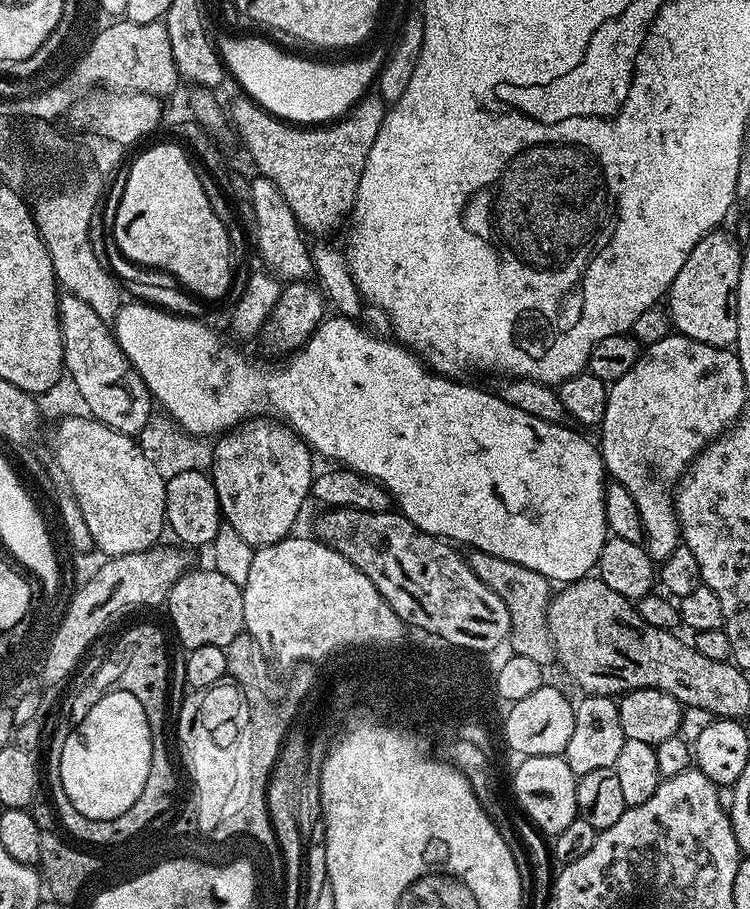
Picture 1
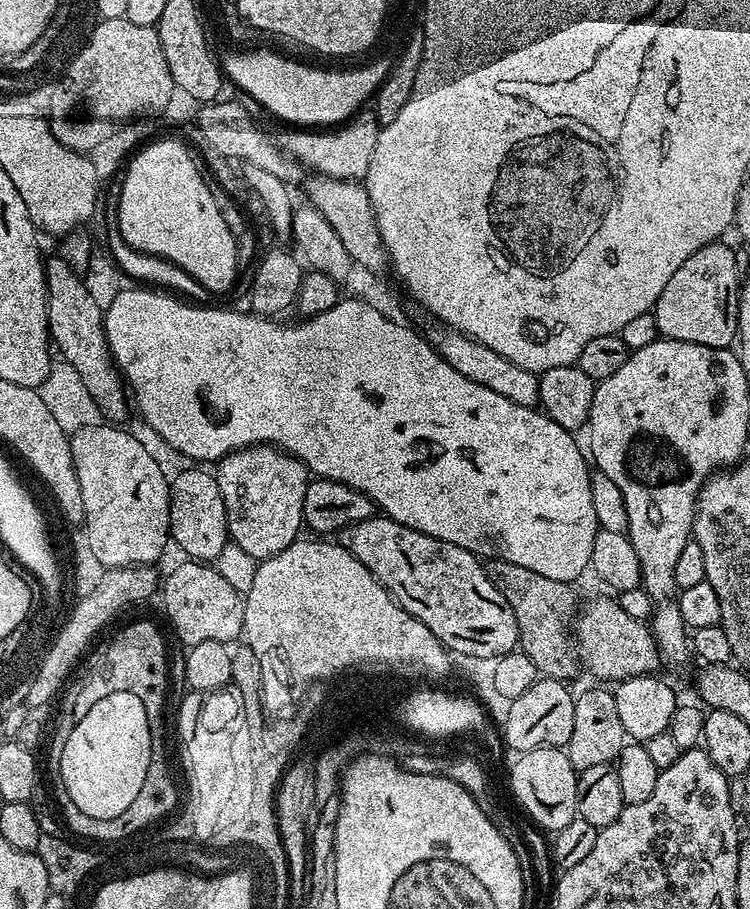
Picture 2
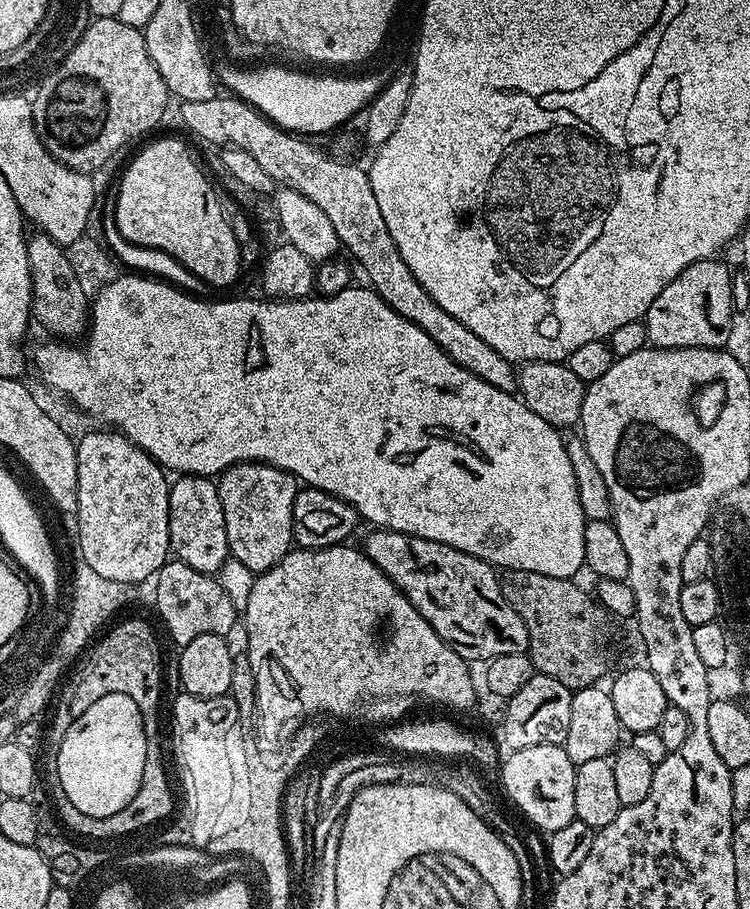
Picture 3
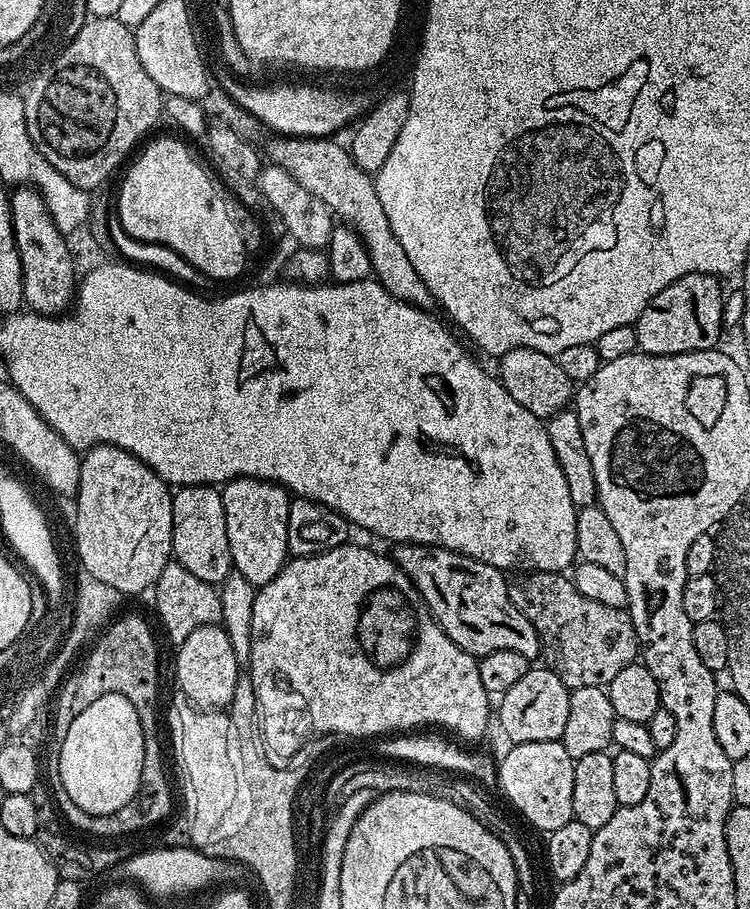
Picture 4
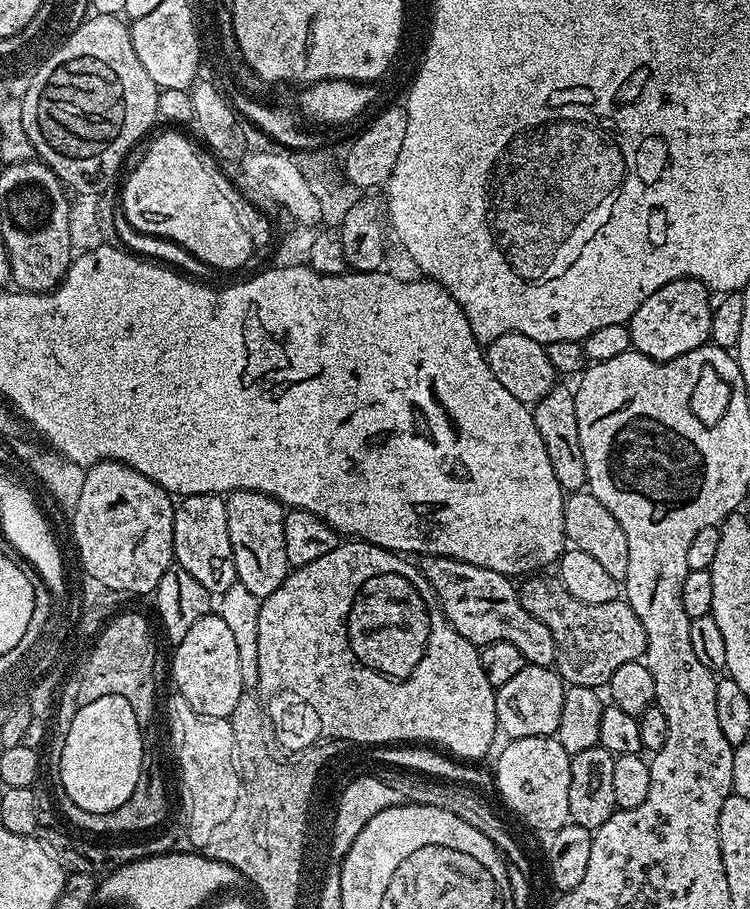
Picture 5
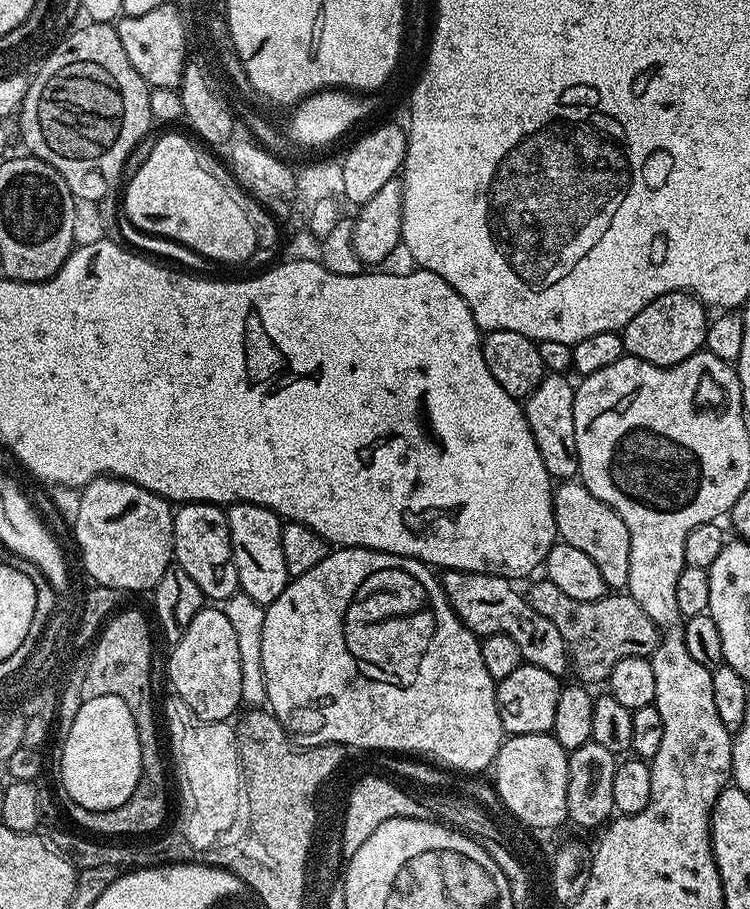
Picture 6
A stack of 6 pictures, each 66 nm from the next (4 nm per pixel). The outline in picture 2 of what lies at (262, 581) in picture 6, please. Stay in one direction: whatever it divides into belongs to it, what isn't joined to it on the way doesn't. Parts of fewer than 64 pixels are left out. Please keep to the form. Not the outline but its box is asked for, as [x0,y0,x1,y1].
[214,444,310,562]

